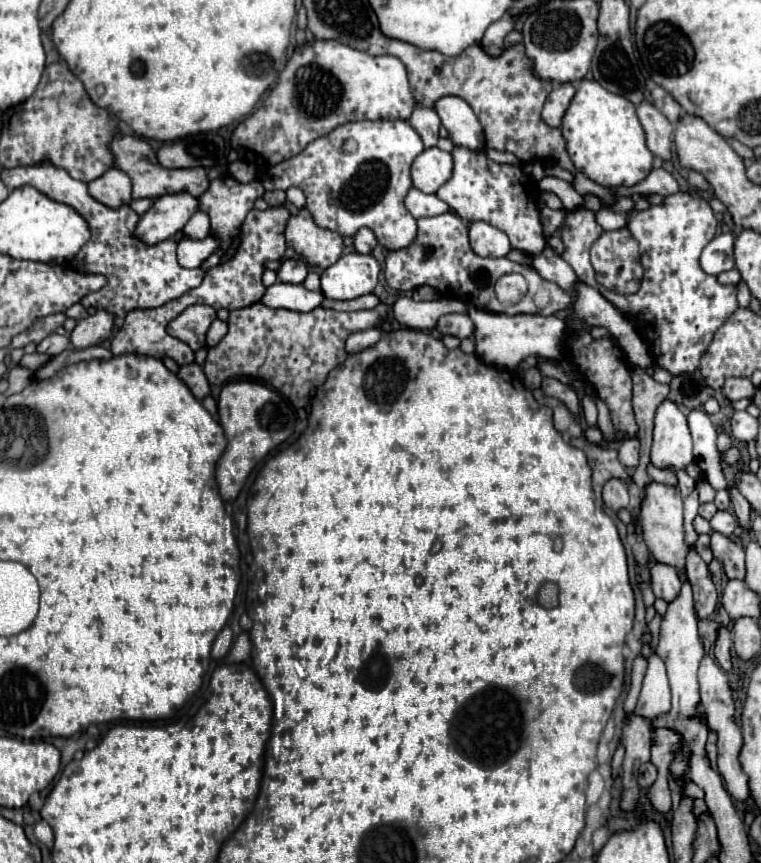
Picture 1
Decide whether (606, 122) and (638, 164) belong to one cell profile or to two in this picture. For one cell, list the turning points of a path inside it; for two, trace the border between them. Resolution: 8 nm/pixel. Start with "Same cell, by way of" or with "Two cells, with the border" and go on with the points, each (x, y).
Same cell, by way of (618, 142)

